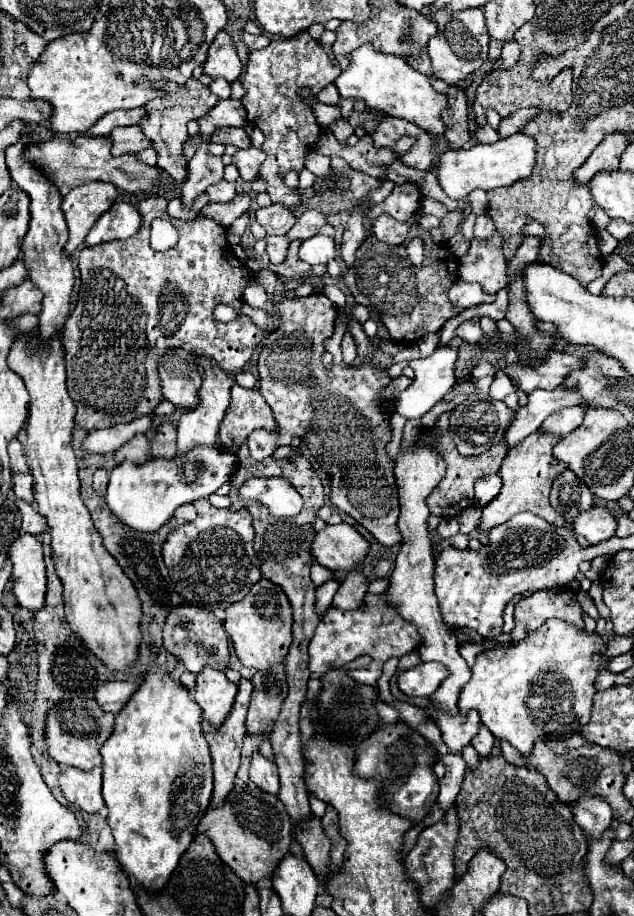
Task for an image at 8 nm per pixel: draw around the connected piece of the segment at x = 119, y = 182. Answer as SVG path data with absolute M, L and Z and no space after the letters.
M78 134L76 138L52 138L46 142L30 142L24 146L24 160L34 164L56 188L74 188L84 182L104 180L126 192L158 192L160 186L168 184L166 174L158 166L148 166L138 160L138 154L112 156L112 140L108 136Z

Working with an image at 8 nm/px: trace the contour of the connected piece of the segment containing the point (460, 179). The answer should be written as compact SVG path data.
M516 132L508 138L500 138L494 144L478 144L470 150L448 150L446 154L440 154L438 182L450 198L462 200L476 188L494 190L512 186L514 182L532 176L534 166L536 166L536 140L524 132Z

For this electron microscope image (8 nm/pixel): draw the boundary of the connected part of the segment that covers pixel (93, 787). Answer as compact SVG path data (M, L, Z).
M62 768L60 788L64 798L84 812L98 812L104 808L100 768L94 768L90 772L78 768Z

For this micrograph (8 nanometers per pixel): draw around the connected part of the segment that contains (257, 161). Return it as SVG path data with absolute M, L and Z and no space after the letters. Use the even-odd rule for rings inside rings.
M250 146L246 150L238 150L232 158L232 164L238 168L242 180L254 180L258 176L258 170L260 170L264 158L266 158L264 150Z

